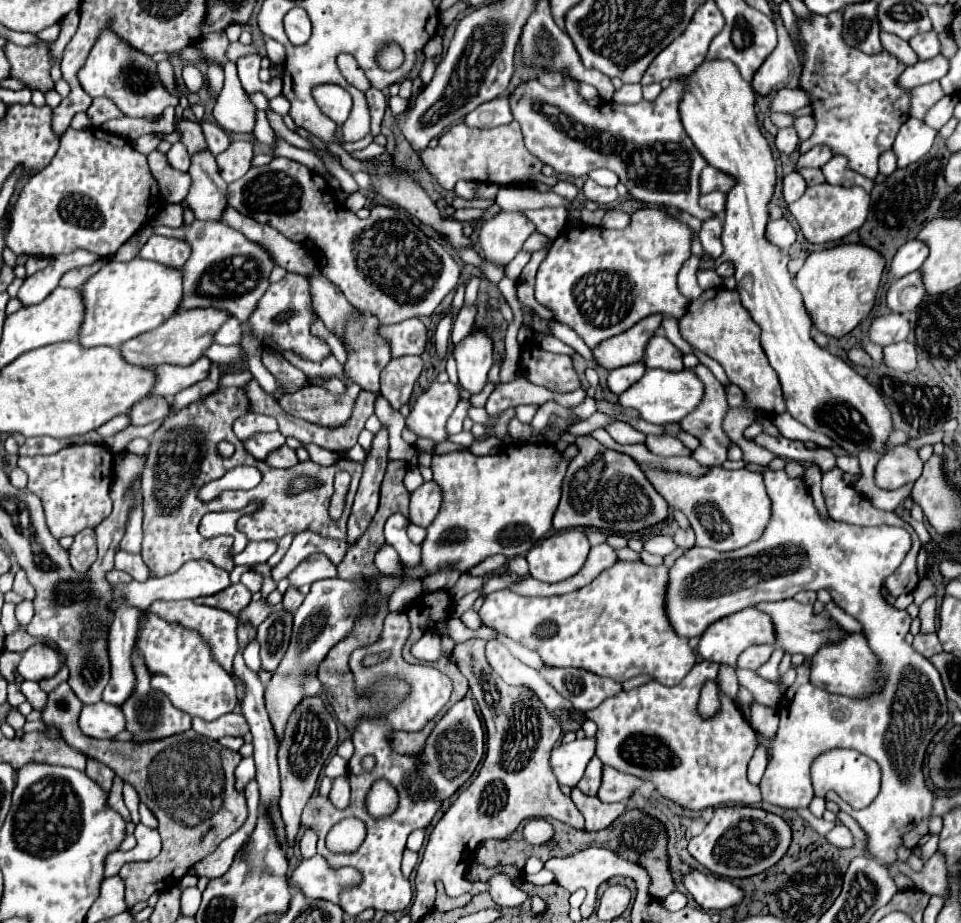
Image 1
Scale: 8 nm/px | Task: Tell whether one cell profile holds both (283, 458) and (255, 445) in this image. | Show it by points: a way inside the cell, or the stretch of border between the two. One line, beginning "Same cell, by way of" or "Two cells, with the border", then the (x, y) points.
Two cells, with the border (264, 460), (267, 458), (267, 455), (270, 454), (271, 451), (278, 450), (279, 447), (282, 447), (284, 444), (286, 444)

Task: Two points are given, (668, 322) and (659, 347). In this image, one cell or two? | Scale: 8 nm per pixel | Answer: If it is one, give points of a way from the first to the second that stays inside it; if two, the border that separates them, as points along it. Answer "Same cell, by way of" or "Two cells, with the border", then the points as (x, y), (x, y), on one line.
Two cells, with the border (661, 330), (664, 332), (666, 337), (684, 355)

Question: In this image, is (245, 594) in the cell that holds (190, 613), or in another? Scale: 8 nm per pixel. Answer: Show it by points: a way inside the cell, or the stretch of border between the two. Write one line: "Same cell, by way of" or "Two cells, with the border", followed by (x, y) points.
Two cells, with the border (194, 600), (196, 604), (208, 605), (209, 607), (216, 607), (217, 609), (228, 611), (229, 613), (232, 613), (233, 615), (237, 616)

